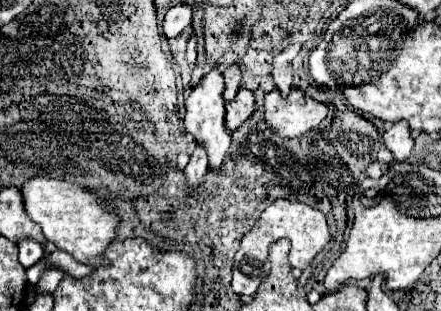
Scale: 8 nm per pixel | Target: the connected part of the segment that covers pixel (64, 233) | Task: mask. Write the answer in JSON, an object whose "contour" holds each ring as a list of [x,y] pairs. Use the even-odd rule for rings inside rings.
{"contour":[[[45,176],[29,178],[21,188],[23,194],[23,206],[27,216],[41,226],[43,236],[57,246],[57,250],[63,250],[71,254],[81,264],[99,266],[107,264],[107,260],[101,256],[103,250],[109,246],[109,242],[115,236],[115,228],[119,218],[97,202],[97,196],[91,194],[87,188],[75,186],[71,182],[53,180]]]}

